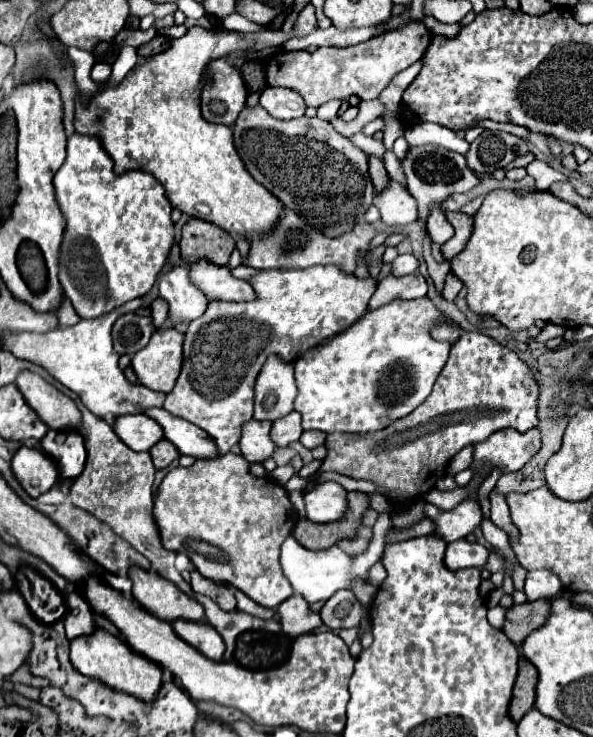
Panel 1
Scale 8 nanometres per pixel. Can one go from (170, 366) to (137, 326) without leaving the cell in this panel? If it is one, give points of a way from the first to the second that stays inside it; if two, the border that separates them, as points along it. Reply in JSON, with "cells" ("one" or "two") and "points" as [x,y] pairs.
{"cells":"two","points":[[132,356],[148,345],[157,329]]}

